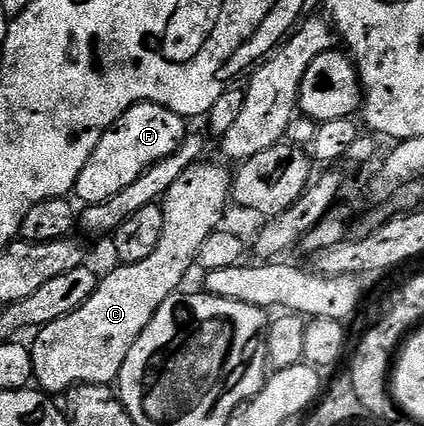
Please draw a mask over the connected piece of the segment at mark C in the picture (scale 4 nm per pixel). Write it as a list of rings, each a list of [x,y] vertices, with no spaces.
[[[201,160],[186,168],[186,172],[170,184],[170,192],[162,199],[162,240],[158,240],[158,248],[154,248],[146,260],[129,266],[117,265],[117,270],[99,279],[96,290],[82,308],[70,312],[70,316],[62,320],[39,327],[37,334],[40,335],[30,346],[34,382],[39,389],[57,396],[74,386],[106,386],[119,379],[122,364],[126,364],[126,356],[130,348],[134,348],[134,340],[142,336],[146,324],[150,324],[164,301],[183,287],[180,285],[188,269],[197,265],[202,244],[220,229],[220,222],[233,201],[233,171],[228,171],[227,165],[215,166],[208,161]]]

